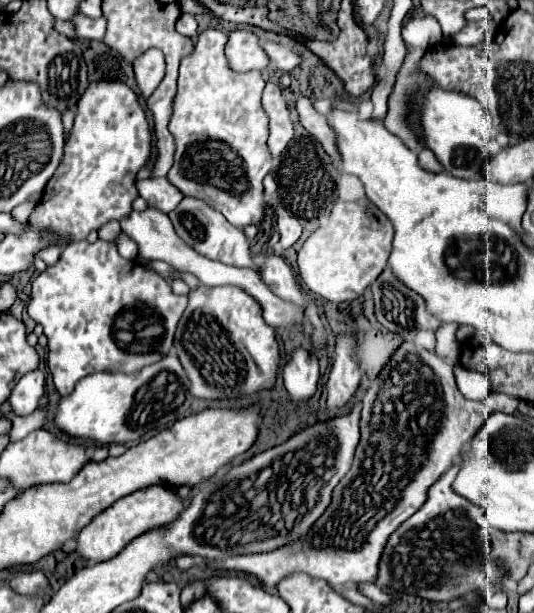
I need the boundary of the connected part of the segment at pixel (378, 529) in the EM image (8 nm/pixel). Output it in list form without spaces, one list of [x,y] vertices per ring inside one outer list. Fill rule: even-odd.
[[[405,342],[405,344],[395,352],[395,356],[391,356],[391,360],[381,368],[379,376],[369,382],[369,388],[367,388],[367,392],[365,392],[365,396],[363,396],[361,440],[359,440],[359,446],[357,446],[357,450],[355,450],[353,466],[351,466],[351,470],[341,478],[341,482],[337,484],[337,488],[335,488],[335,492],[333,492],[331,506],[329,506],[327,512],[315,522],[315,526],[311,528],[311,532],[309,532],[305,538],[301,538],[299,542],[289,544],[289,546],[283,546],[283,548],[277,548],[277,550],[273,550],[273,552],[249,554],[249,556],[231,556],[231,558],[213,560],[213,562],[207,560],[207,568],[211,568],[211,570],[231,570],[231,572],[253,574],[265,588],[273,588],[283,576],[293,574],[293,572],[305,572],[305,574],[309,574],[309,576],[313,576],[313,578],[325,580],[325,582],[331,584],[331,586],[357,584],[357,582],[373,582],[373,578],[375,578],[375,574],[377,574],[377,562],[379,562],[379,556],[381,556],[381,552],[383,552],[383,546],[385,546],[387,538],[399,528],[399,524],[403,524],[409,516],[413,516],[413,514],[423,506],[423,502],[425,502],[425,498],[427,498],[427,488],[429,488],[445,470],[451,468],[451,464],[455,462],[455,458],[461,454],[463,446],[473,440],[475,432],[477,432],[483,424],[485,424],[485,414],[483,414],[483,410],[479,408],[479,402],[473,402],[473,400],[465,398],[465,396],[459,392],[459,388],[457,388],[457,384],[455,384],[455,372],[453,372],[453,368],[451,368],[441,356],[437,356],[435,352],[429,352],[429,350],[425,350],[425,348],[417,346],[417,344],[407,344],[407,342]],[[379,430],[383,430],[385,436],[379,436]]]

